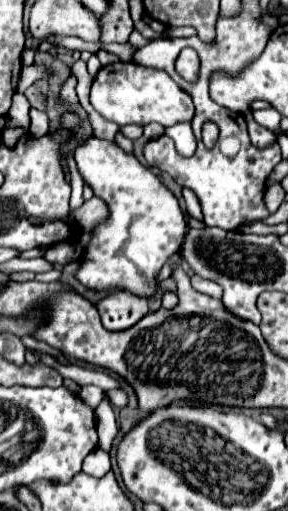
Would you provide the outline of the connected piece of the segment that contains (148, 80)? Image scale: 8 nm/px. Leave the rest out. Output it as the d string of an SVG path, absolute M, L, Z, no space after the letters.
M115 62L103 66L93 80L91 104L103 118L113 120L119 126L157 122L169 128L177 122L189 122L193 118L191 96L181 90L167 72L135 62Z

